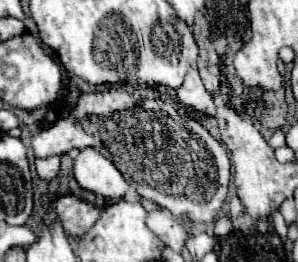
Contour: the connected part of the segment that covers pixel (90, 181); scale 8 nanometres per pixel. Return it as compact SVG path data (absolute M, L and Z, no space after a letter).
M85 148L79 152L73 174L81 188L93 194L101 194L107 200L119 200L129 190L129 184L113 166L113 162L95 148Z

